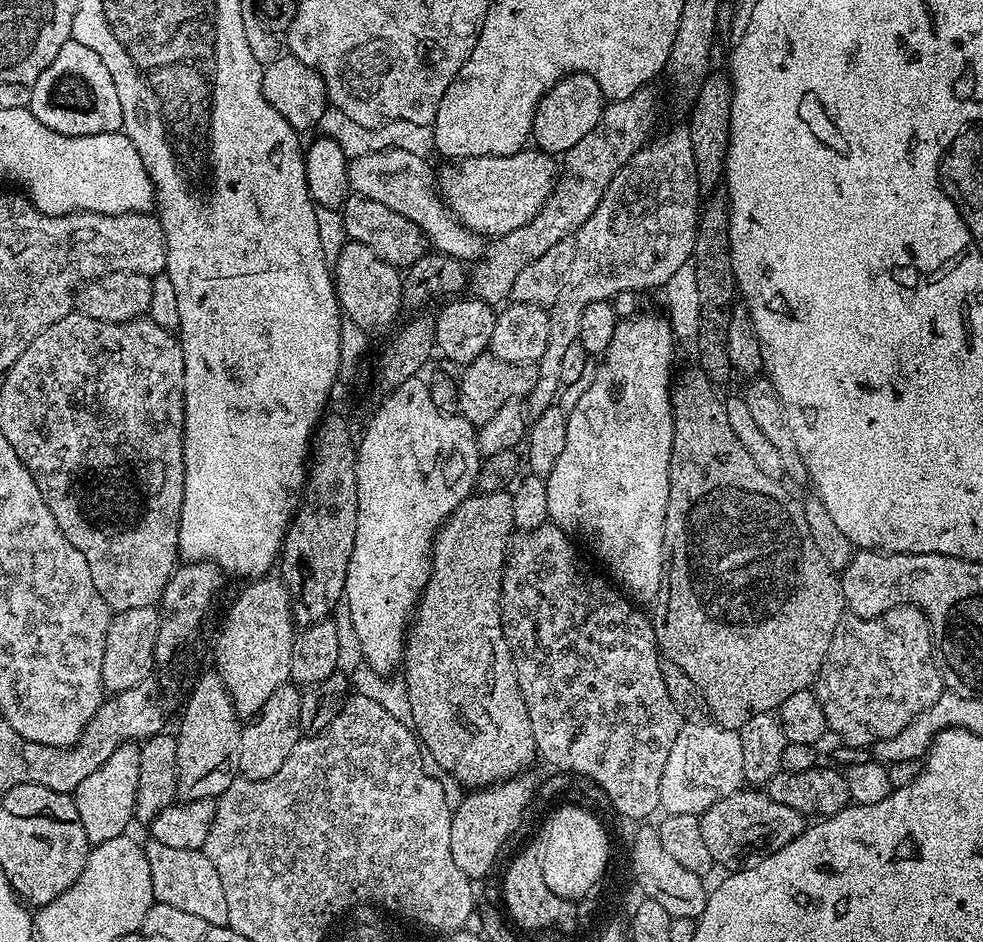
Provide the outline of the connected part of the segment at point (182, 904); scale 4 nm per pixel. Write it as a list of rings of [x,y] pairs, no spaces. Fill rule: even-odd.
[[[149,839],[144,844],[144,853],[150,862],[155,903],[178,906],[178,910],[198,914],[198,918],[210,926],[227,925],[226,893],[222,890],[218,870],[214,870],[214,865],[210,863],[210,858],[206,858],[203,850],[174,850],[174,846],[165,846],[163,842]]]

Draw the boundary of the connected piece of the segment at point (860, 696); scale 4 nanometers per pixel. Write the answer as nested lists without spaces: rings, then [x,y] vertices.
[[[903,604],[897,608],[886,610],[880,616],[852,616],[851,618],[841,619],[840,625],[834,630],[834,638],[832,645],[828,651],[828,656],[824,659],[824,667],[820,669],[820,675],[814,684],[814,691],[820,705],[822,706],[822,714],[826,714],[826,722],[829,729],[836,734],[842,734],[850,726],[862,726],[868,724],[870,730],[877,737],[893,736],[902,730],[906,730],[906,726],[910,726],[910,722],[918,714],[922,714],[930,706],[934,706],[934,702],[938,702],[938,698],[945,692],[944,679],[940,677],[940,671],[936,665],[936,654],[932,650],[932,627],[926,618],[926,614],[922,608],[915,608],[913,604]]]

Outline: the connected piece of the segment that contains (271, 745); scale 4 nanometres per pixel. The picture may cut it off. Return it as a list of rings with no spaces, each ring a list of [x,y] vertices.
[[[291,682],[278,686],[278,690],[274,690],[274,694],[266,698],[266,706],[262,706],[262,710],[256,713],[254,719],[240,729],[242,734],[242,746],[238,749],[240,776],[245,780],[265,780],[278,774],[278,770],[282,770],[282,762],[290,758],[290,750],[294,750],[296,743],[302,739],[301,718],[301,689]]]

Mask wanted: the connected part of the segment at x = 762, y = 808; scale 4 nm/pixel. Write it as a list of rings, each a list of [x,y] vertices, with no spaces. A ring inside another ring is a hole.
[[[741,790],[714,802],[714,806],[700,816],[700,825],[713,861],[734,873],[762,862],[762,858],[794,842],[794,838],[804,833],[806,817],[798,810],[790,810],[790,806],[782,806],[782,802],[774,802],[767,791]]]

